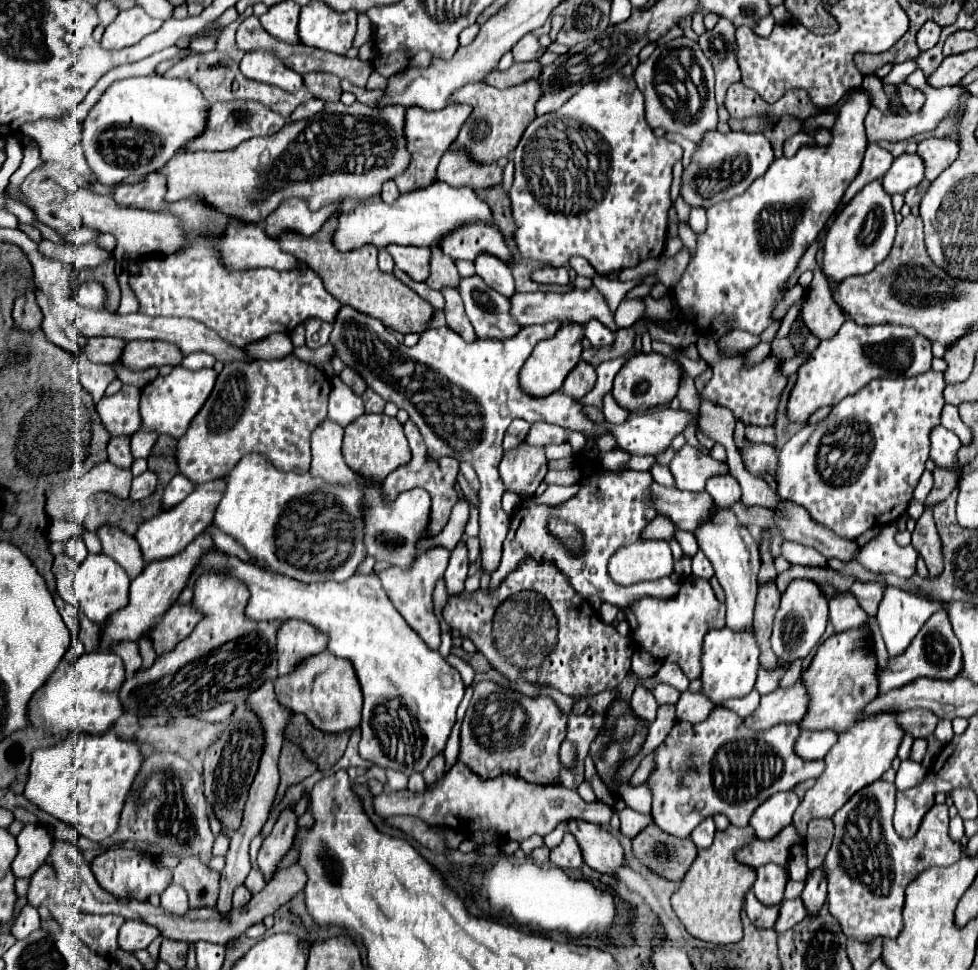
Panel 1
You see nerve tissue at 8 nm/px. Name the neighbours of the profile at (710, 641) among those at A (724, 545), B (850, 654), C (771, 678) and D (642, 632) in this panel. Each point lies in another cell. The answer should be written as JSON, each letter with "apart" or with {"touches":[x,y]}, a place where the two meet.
{"A":{"touches":[737,630]},"B":"apart","C":{"touches":[756,675]},"D":{"touches":[701,648]}}

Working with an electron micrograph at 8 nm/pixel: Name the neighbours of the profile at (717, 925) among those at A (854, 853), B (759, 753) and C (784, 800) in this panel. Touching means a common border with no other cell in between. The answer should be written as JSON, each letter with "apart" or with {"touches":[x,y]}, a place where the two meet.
{"A":"apart","B":{"touches":[739,826]},"C":{"touches":[753,830]}}

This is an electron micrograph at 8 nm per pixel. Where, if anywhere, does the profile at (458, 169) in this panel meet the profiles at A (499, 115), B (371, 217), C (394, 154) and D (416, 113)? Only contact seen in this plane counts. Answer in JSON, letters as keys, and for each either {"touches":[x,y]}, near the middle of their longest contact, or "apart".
{"A":{"touches":[471,156]},"B":{"touches":[454,185]},"C":"apart","D":{"touches":[439,162]}}

